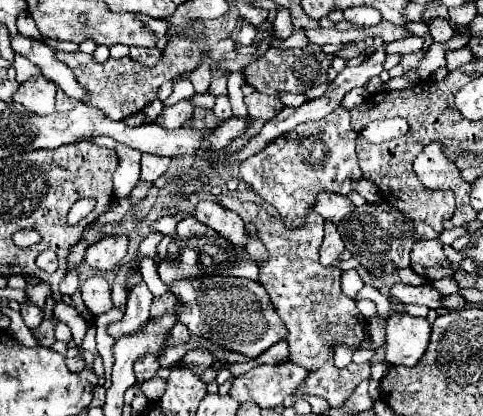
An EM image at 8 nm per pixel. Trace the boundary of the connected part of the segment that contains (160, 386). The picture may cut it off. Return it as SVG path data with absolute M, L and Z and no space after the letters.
M152 378L148 382L136 382L135 387L139 388L148 400L160 400L166 392L166 380L164 378Z

